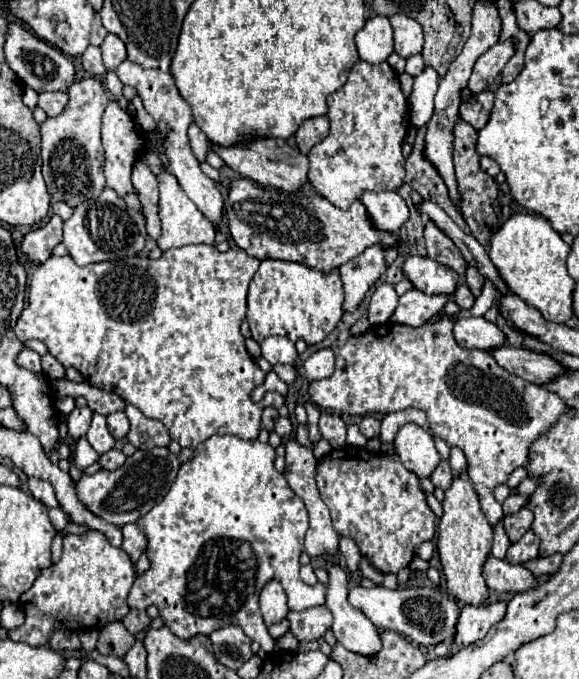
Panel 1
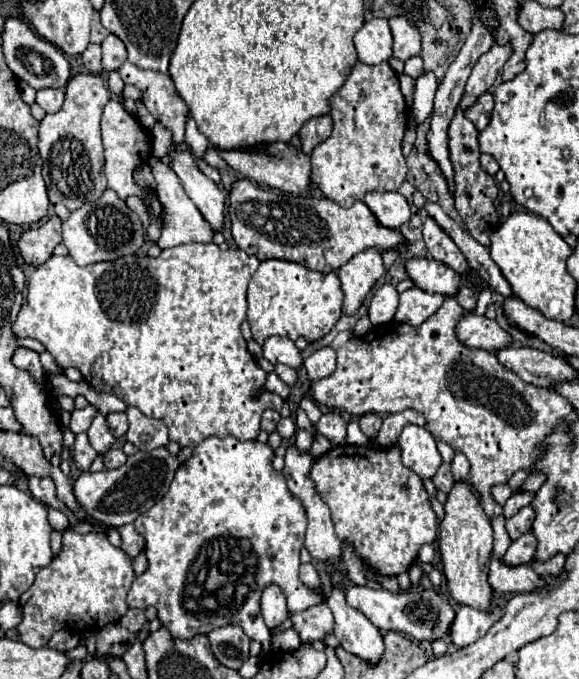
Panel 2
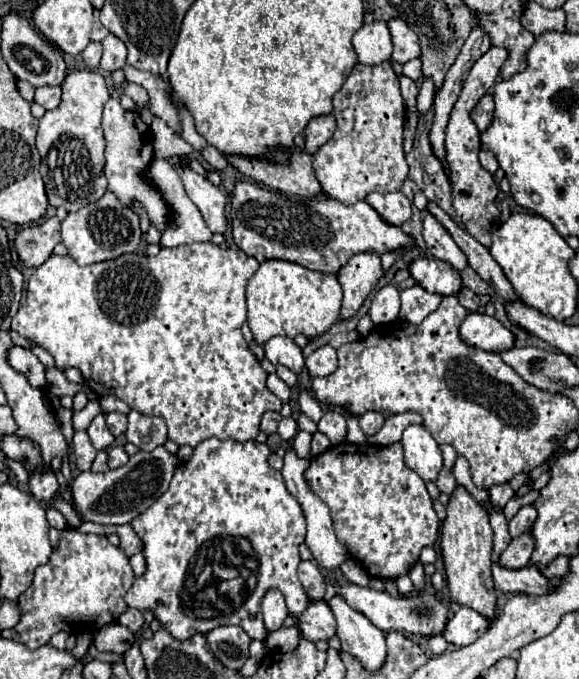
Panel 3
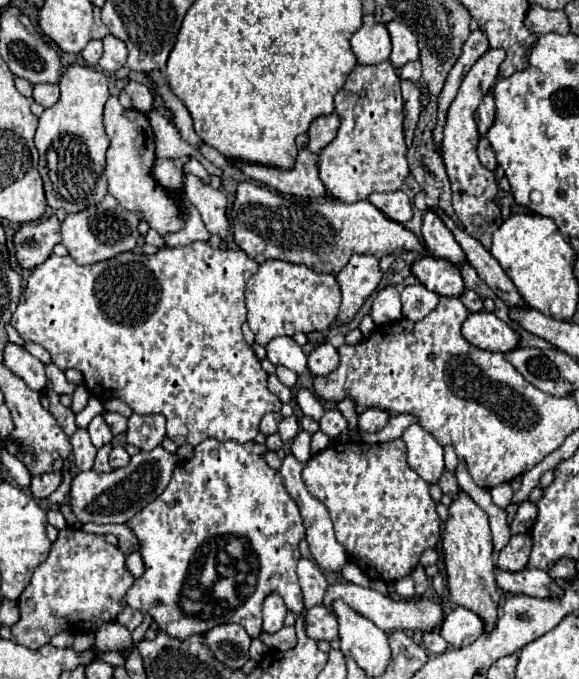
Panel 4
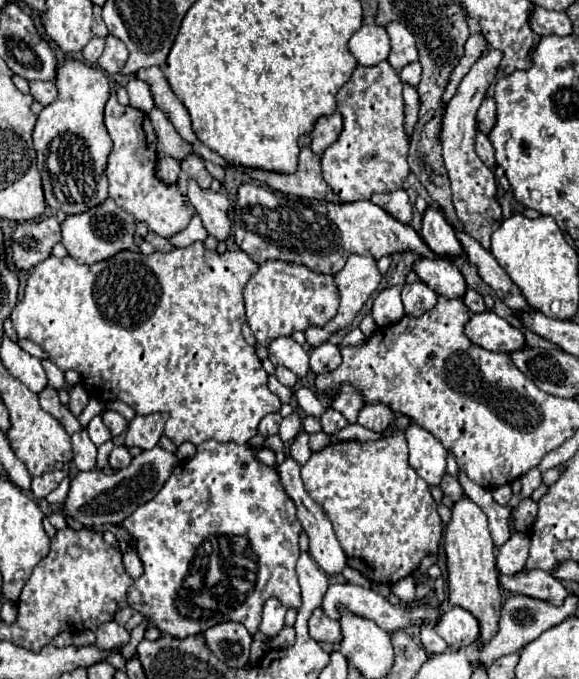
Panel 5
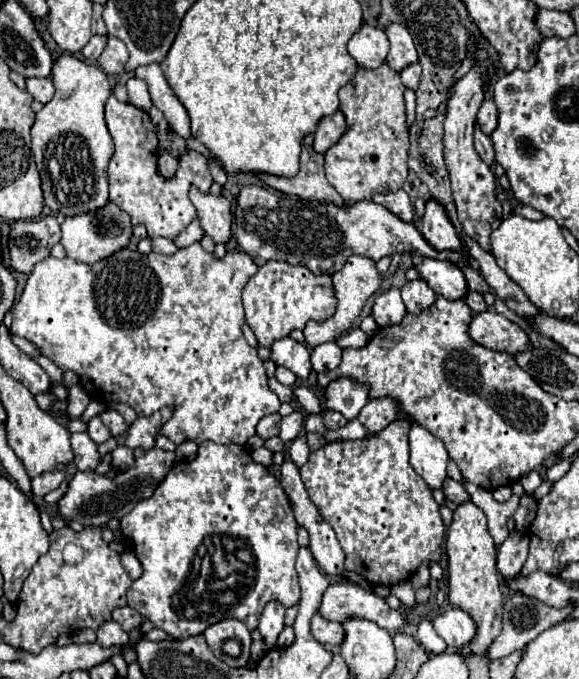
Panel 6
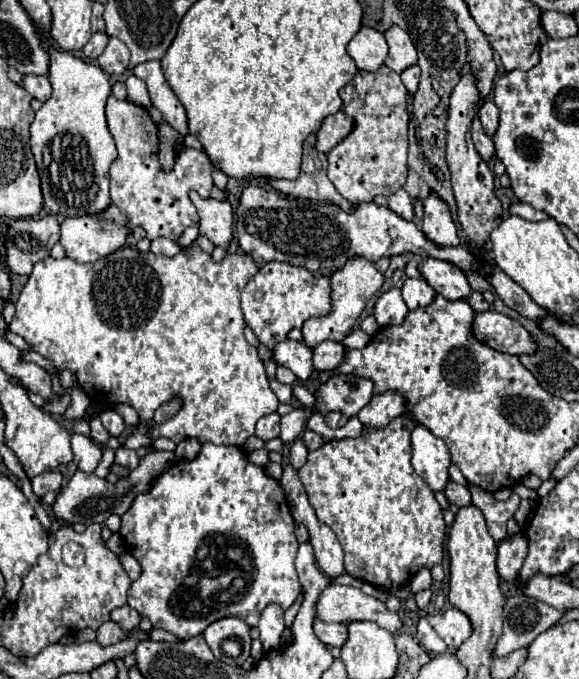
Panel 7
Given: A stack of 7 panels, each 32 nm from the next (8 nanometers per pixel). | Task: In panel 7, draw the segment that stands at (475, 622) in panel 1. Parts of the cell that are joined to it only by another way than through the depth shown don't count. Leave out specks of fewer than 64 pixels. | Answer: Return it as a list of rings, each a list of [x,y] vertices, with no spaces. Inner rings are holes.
[[[450,608],[446,612],[438,612],[428,616],[428,622],[438,632],[438,636],[448,644],[450,650],[460,648],[468,636],[472,636],[472,622],[458,608]]]

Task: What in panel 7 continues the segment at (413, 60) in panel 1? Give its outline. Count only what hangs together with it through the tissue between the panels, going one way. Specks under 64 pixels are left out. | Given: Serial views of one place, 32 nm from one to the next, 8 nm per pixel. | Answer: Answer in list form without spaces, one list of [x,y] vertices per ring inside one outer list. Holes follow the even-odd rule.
[[[414,64],[414,66],[406,68],[400,76],[402,76],[402,82],[404,82],[406,90],[408,90],[410,94],[414,94],[414,92],[416,92],[416,88],[418,88],[418,80],[420,80],[420,66],[418,66],[418,64]]]

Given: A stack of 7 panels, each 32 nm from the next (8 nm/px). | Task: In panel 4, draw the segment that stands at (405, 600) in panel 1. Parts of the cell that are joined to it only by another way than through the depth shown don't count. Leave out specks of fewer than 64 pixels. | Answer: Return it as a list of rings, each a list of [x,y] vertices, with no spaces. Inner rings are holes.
[[[330,584],[326,594],[323,598],[324,606],[328,610],[332,610],[332,602],[334,600],[344,600],[354,612],[366,616],[368,620],[372,620],[380,630],[384,632],[396,632],[396,630],[412,630],[412,632],[432,632],[432,630],[440,630],[440,624],[444,622],[444,606],[434,602],[432,598],[426,598],[426,596],[420,596],[418,600],[392,600],[390,596],[386,594],[380,594],[372,588],[362,588],[362,586],[356,586],[356,584]]]

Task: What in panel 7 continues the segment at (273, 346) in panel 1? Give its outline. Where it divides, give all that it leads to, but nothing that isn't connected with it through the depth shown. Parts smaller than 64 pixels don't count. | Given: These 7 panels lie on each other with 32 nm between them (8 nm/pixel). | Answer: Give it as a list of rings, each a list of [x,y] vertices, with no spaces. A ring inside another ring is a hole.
[[[282,340],[274,346],[272,350],[272,360],[280,366],[290,368],[296,378],[300,380],[308,380],[308,376],[312,374],[312,350],[304,344],[304,342],[296,342],[296,340]]]

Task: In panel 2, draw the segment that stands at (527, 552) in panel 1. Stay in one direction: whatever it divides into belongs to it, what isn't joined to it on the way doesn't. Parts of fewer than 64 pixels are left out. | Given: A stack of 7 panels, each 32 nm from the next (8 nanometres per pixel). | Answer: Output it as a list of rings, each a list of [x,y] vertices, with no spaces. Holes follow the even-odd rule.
[[[526,532],[510,544],[510,548],[502,560],[506,564],[520,566],[520,564],[528,564],[534,554],[536,554],[536,536],[532,536],[532,532]]]

